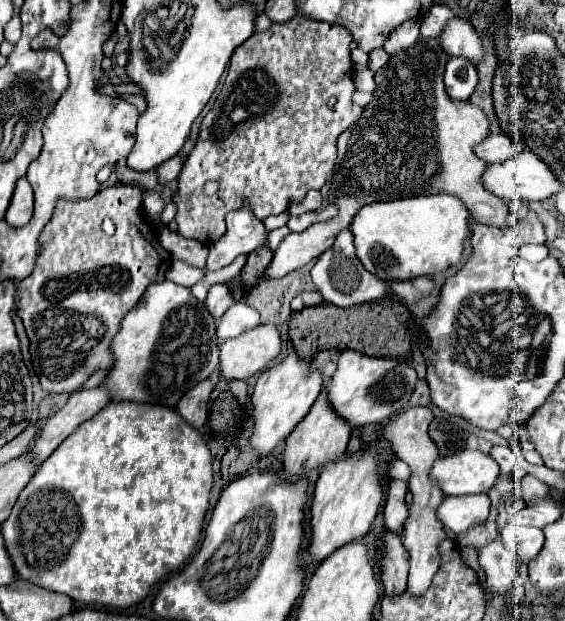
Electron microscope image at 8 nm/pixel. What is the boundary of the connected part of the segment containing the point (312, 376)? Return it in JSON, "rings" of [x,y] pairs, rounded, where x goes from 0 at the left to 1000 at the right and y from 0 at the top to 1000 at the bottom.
{"rings":[[[510,572],[499,585],[460,601],[446,633],[450,697],[442,704],[442,713],[460,729],[460,736],[471,736],[499,707],[506,707],[524,681],[545,665],[563,633],[570,630],[570,607],[570,597],[556,591],[552,578],[531,578],[527,572]]]}

